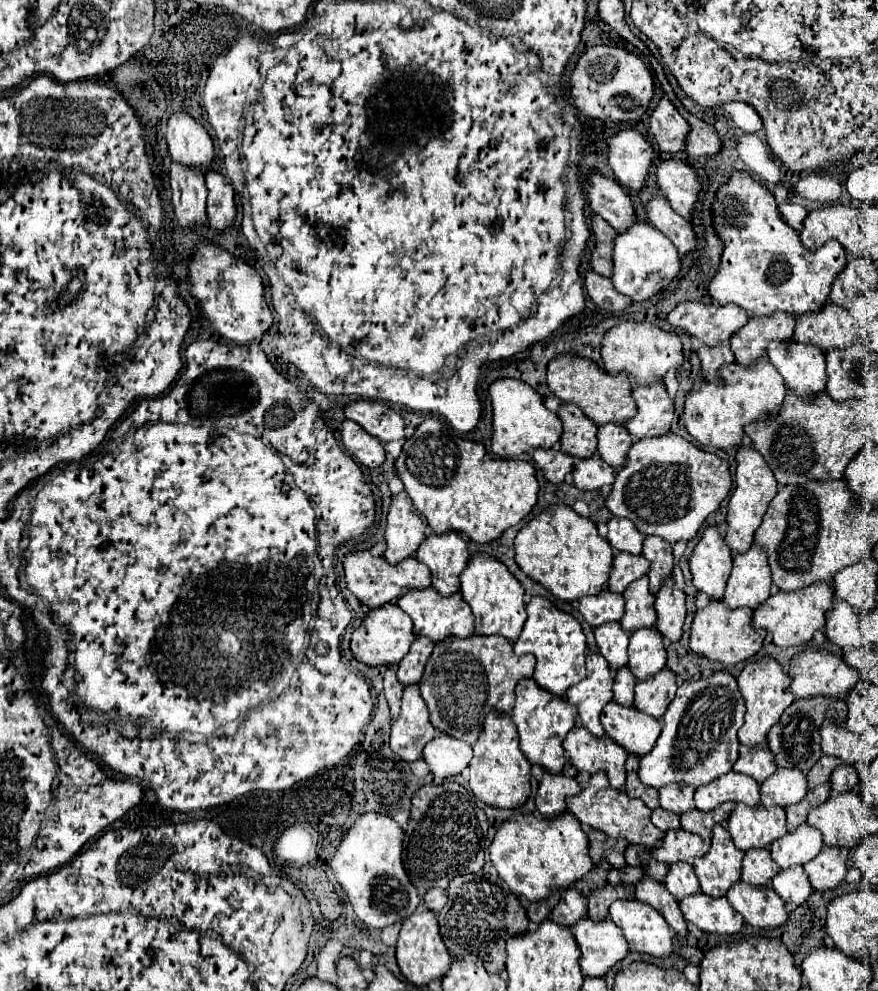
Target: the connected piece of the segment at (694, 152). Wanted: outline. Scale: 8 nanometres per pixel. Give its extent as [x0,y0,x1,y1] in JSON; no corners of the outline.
[680,113,720,159]

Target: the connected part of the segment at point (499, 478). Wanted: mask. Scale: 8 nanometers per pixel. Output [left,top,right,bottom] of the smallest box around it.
[396,417,538,543]

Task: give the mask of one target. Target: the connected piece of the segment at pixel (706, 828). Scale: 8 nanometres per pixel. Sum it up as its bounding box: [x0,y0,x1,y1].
[680,807,726,839]

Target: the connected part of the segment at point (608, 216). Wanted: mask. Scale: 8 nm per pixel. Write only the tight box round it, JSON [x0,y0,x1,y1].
[588,173,638,233]

